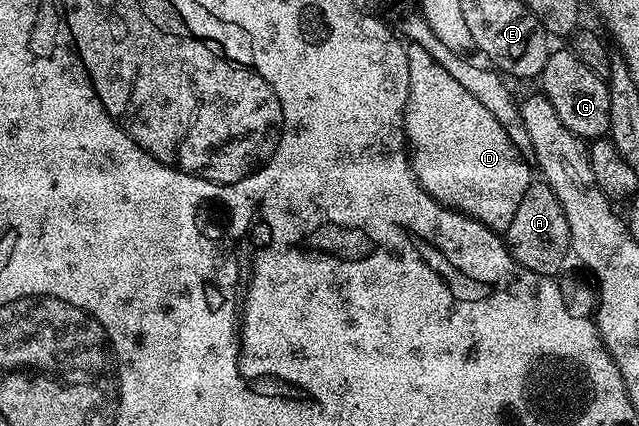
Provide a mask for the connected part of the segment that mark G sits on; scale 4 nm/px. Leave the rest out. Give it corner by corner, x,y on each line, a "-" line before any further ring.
555,48
550,54
548,63
544,63
544,71
540,78
541,96
545,97
552,107
556,107
556,115
560,115
560,123
568,127
575,135
583,139
602,139
610,131
610,108
608,107
608,84
597,77
569,48

